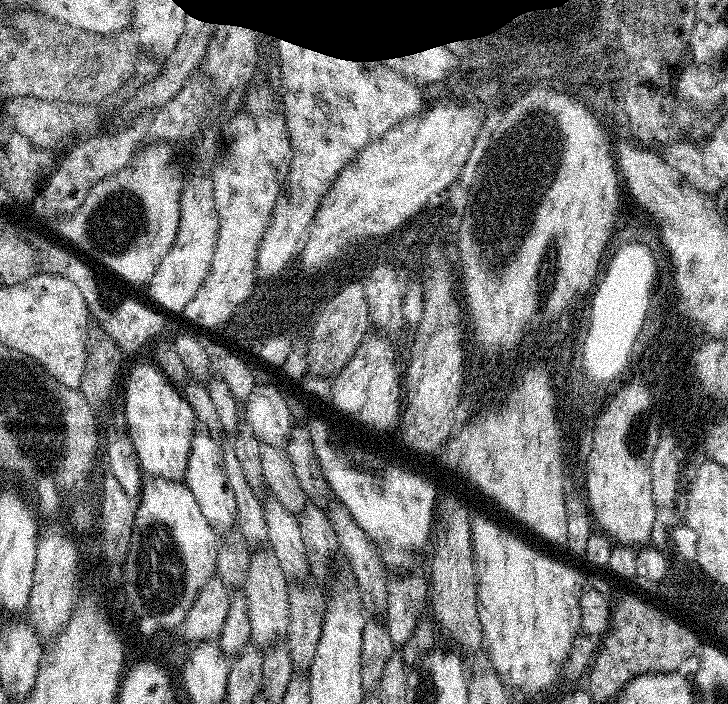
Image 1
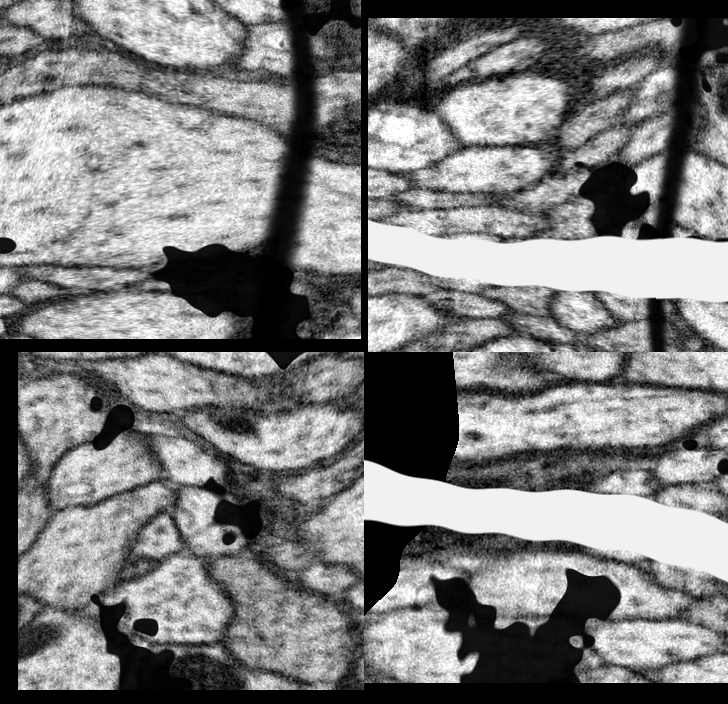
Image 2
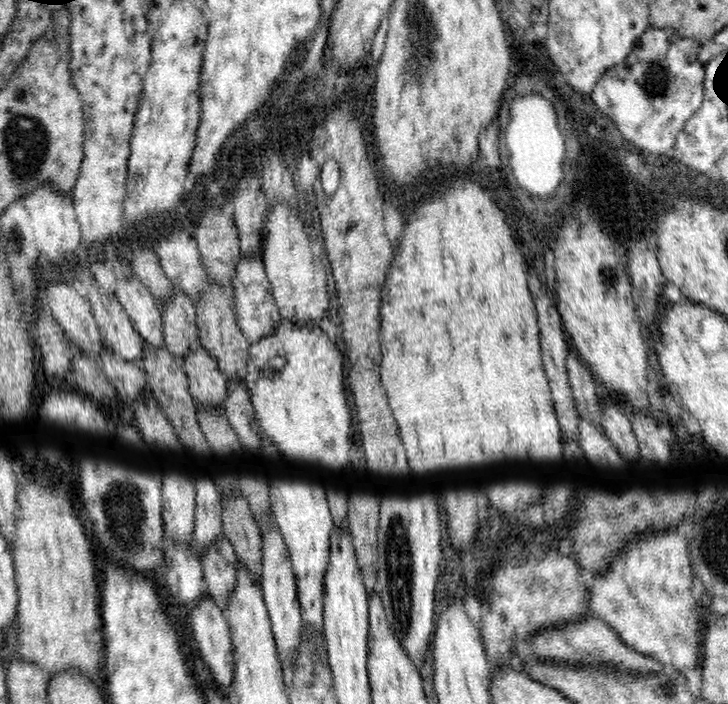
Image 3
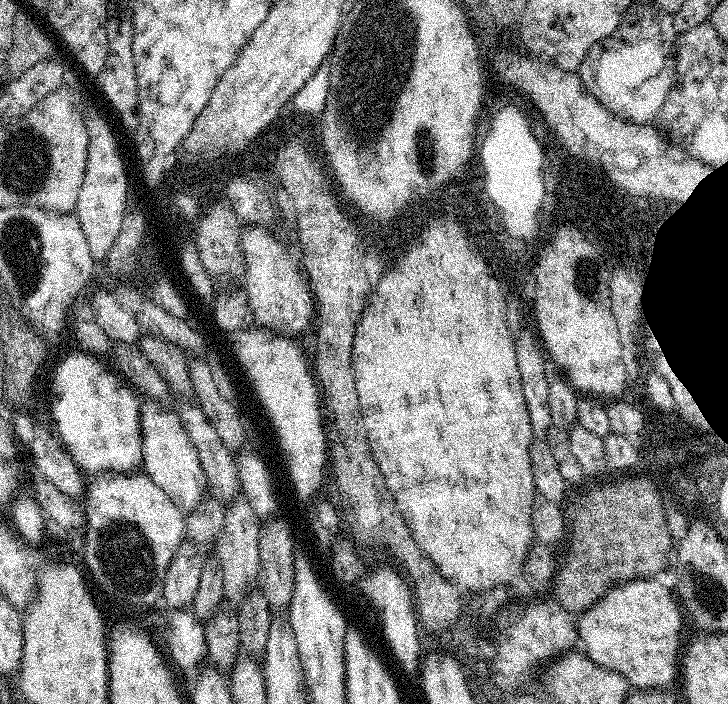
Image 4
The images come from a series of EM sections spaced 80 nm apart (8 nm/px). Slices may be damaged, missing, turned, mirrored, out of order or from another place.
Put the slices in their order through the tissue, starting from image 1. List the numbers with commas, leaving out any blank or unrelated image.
1, 4, 3, 2

